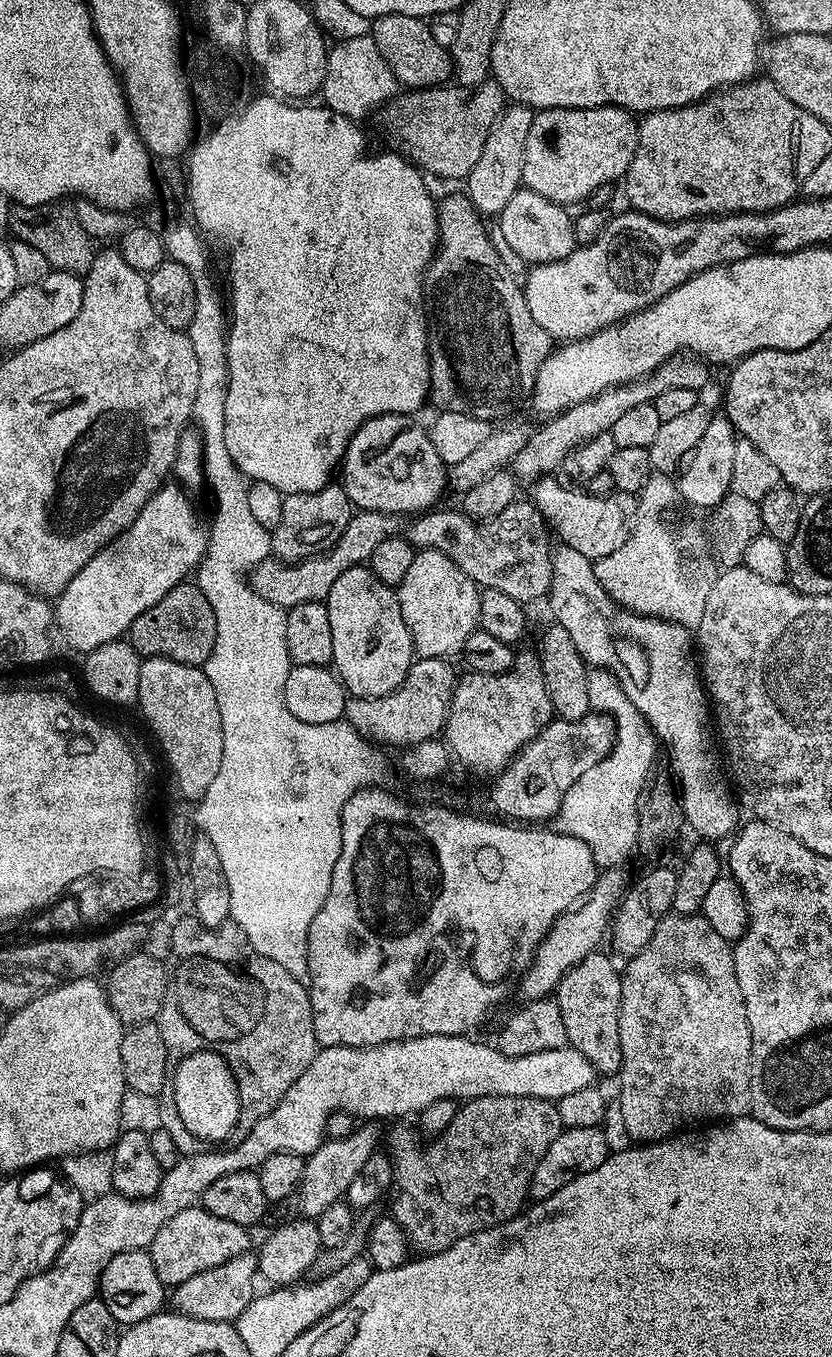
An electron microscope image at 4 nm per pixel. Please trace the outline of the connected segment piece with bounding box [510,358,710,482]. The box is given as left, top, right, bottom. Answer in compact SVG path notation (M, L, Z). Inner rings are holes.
M673 358L656 368L642 380L631 380L628 384L619 384L616 388L598 394L592 400L575 404L572 408L545 419L544 425L537 432L529 435L526 446L518 450L516 459L510 468L517 481L535 482L541 477L551 477L559 469L560 463L574 450L590 438L603 432L611 432L619 416L626 414L634 406L642 406L656 401L658 394L666 390L704 390L708 384L709 365L700 358Z

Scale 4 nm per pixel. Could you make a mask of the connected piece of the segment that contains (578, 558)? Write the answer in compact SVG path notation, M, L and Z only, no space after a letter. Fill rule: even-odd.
M565 546L557 547L552 554L552 581L546 604L552 607L551 619L569 632L570 642L574 642L584 663L593 668L605 668L610 674L614 674L614 678L618 678L626 698L630 698L630 702L638 706L638 712L652 727L653 736L662 745L663 751L664 748L668 751L668 756L672 759L670 772L678 785L685 825L689 829L692 827L700 838L708 842L717 842L723 836L731 837L741 823L741 809L738 807L733 785L726 779L721 761L720 764L716 761L716 752L712 749L711 738L708 737L710 700L698 671L693 633L681 624L660 620L657 616L639 616L628 608L620 607L620 603L610 598L610 594L606 594L606 590L598 582L593 561Z

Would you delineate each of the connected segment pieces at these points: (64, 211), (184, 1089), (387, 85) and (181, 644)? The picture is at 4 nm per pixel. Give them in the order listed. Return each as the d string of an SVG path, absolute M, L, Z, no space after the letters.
M53 202L38 206L21 204L13 209L8 216L8 228L13 232L11 235L22 242L30 242L30 246L38 246L49 269L77 274L87 272L92 265L94 241L86 234L86 230L82 230L82 222L78 222L78 214L71 203Z
M195 1052L189 1056L183 1056L175 1065L170 1079L174 1086L172 1095L174 1106L178 1110L178 1118L182 1118L182 1122L186 1122L186 1128L205 1142L224 1139L227 1141L233 1130L236 1129L236 1123L240 1117L240 1091L236 1085L234 1074L223 1057L217 1052Z
M370 34L359 38L348 38L335 41L328 51L327 70L324 75L321 97L323 103L336 113L352 119L359 119L374 108L379 109L393 99L399 91L400 85L394 78L393 71L386 65L382 54Z
M185 582L174 586L158 606L150 606L146 614L138 614L128 627L126 639L134 651L141 657L165 656L174 662L202 666L210 658L210 650L214 650L216 623L214 622L214 606L206 602L206 594L195 582Z

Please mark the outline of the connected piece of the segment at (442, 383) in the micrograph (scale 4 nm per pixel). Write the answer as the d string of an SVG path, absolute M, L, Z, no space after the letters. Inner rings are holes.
M463 191L452 192L449 196L439 197L436 200L436 217L438 218L438 230L440 231L440 242L436 245L436 255L432 257L432 263L428 266L428 271L424 273L424 307L426 309L426 323L428 325L428 391L431 403L437 404L440 412L465 412L474 418L482 418L489 422L496 422L499 416L504 416L507 412L512 412L520 403L527 401L531 397L532 390L536 386L536 375L546 362L548 355L554 350L554 341L534 318L530 318L530 310L524 301L524 293L517 277L507 272L502 261L495 253L494 243L489 236L489 229L486 227L482 214L468 200Z

